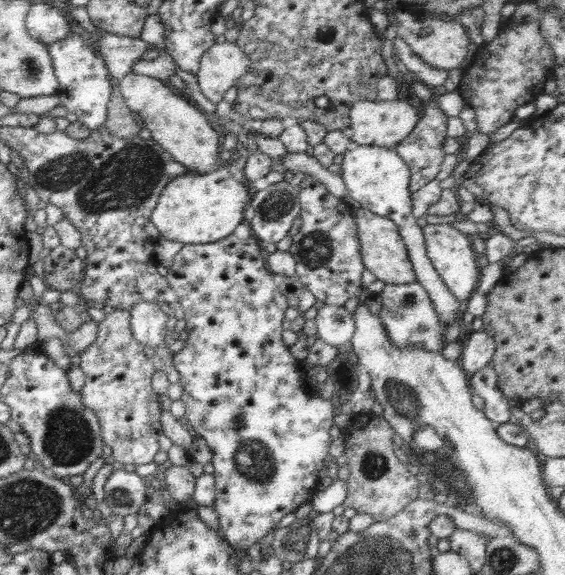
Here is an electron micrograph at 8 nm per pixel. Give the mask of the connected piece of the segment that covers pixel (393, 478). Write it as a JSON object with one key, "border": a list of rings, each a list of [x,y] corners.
{"border":[[[352,413],[349,425],[343,429],[342,438],[345,442],[345,454],[349,477],[347,499],[343,506],[351,507],[359,513],[367,513],[375,522],[395,517],[414,499],[417,499],[419,479],[407,470],[407,466],[397,459],[393,452],[394,429],[385,421],[383,415]]]}

